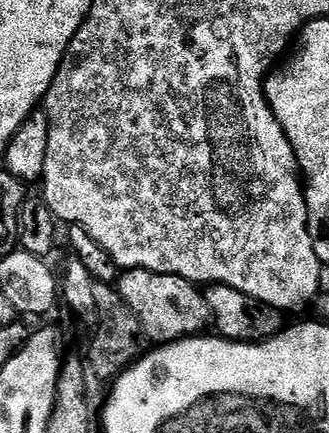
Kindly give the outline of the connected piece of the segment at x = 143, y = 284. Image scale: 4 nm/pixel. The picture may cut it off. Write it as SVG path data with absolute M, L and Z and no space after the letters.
M129 269L118 274L117 288L121 299L129 303L133 315L141 319L148 342L170 345L185 337L200 336L206 330L203 328L212 324L204 290L194 281L186 281L172 273Z

